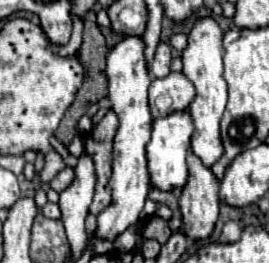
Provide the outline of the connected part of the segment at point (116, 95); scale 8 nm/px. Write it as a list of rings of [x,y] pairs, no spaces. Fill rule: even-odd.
[[[127,35],[109,51],[107,79],[109,79],[109,99],[113,111],[119,117],[119,129],[113,145],[113,175],[109,181],[113,189],[113,201],[103,213],[97,215],[97,237],[113,241],[119,233],[123,233],[127,227],[139,221],[139,213],[143,211],[147,193],[151,189],[147,157],[145,157],[145,145],[151,139],[151,123],[153,123],[147,103],[147,89],[151,85],[151,75],[145,61],[143,37]]]

